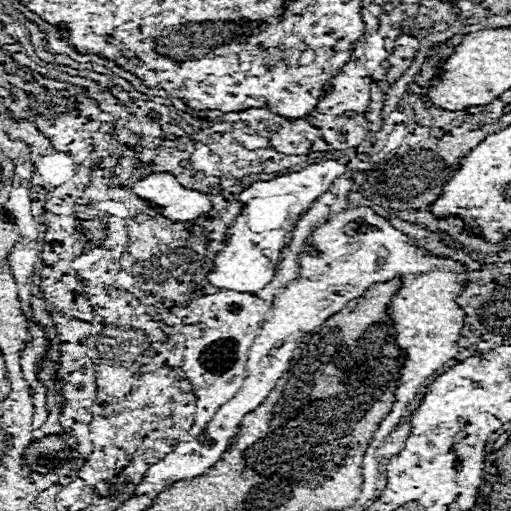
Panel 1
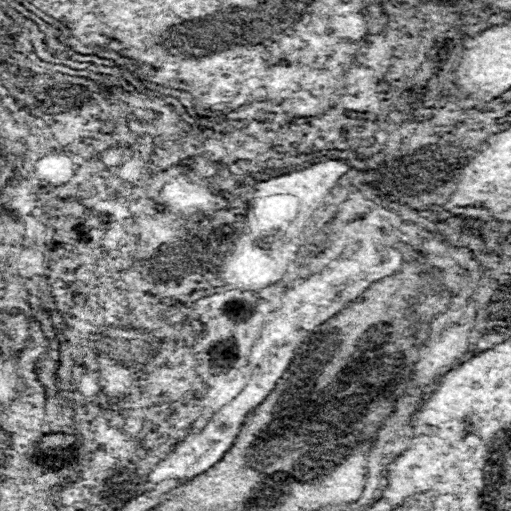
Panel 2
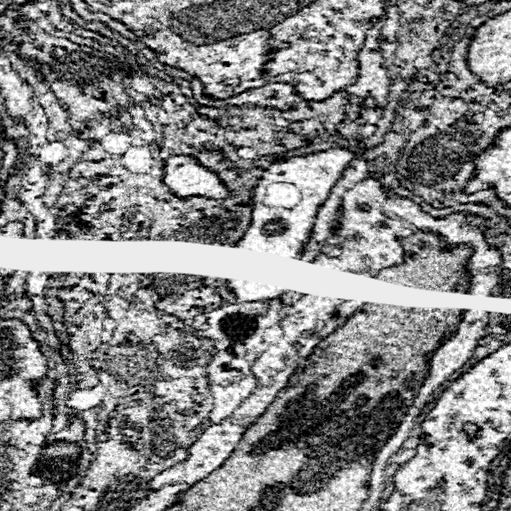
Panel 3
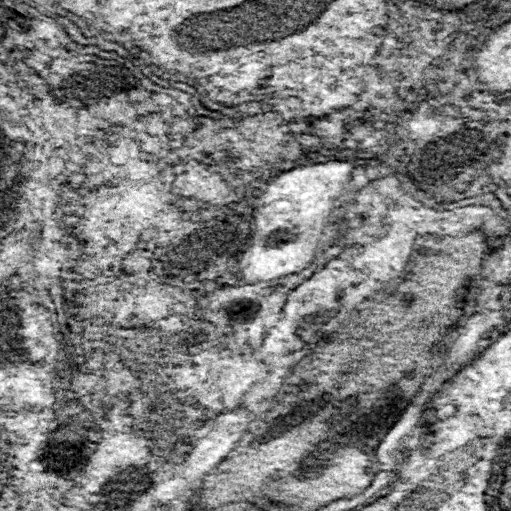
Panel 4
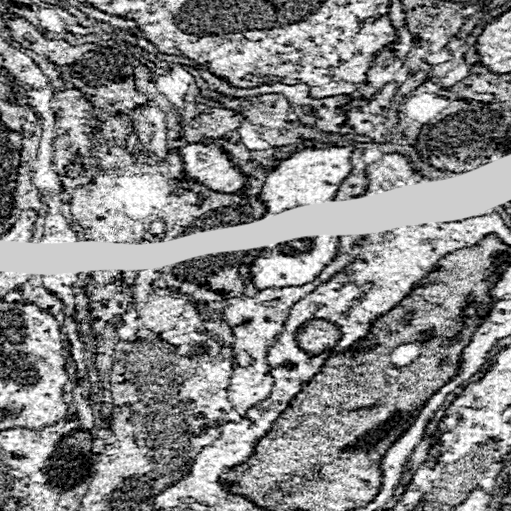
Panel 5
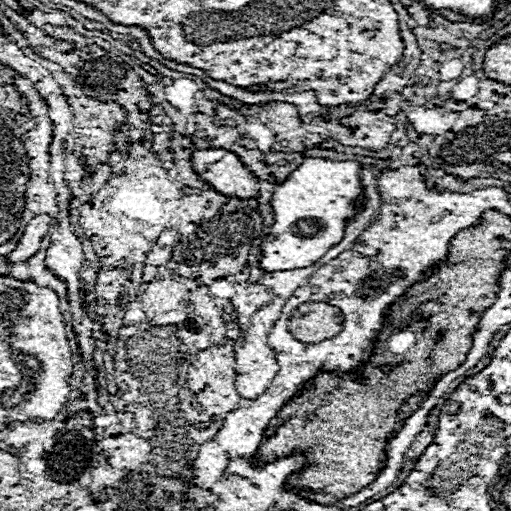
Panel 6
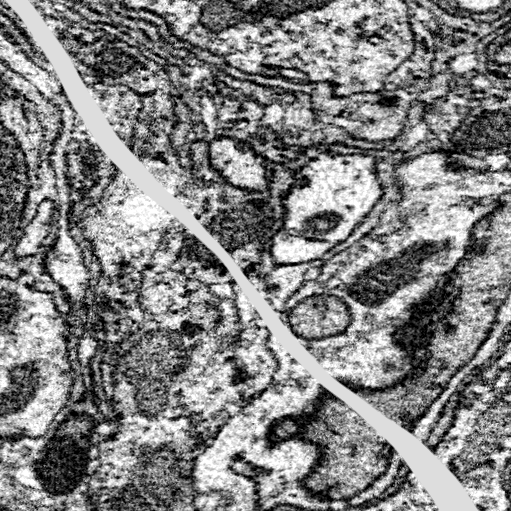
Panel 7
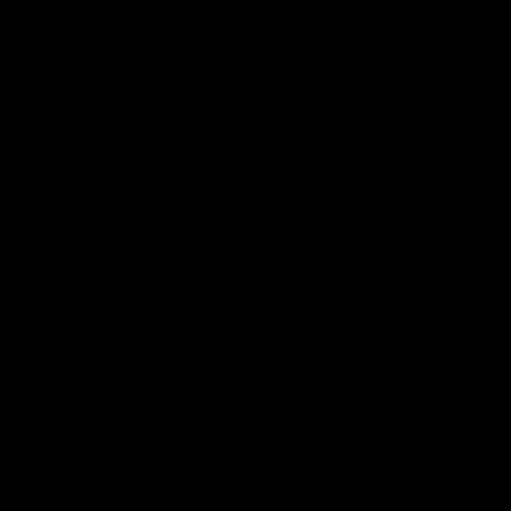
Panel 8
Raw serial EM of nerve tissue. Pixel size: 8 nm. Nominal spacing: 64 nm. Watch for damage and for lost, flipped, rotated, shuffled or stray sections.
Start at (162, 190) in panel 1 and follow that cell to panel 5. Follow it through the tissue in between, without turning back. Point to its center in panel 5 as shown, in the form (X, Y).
(209, 165)

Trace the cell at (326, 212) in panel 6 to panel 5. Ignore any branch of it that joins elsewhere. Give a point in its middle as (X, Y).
(300, 193)

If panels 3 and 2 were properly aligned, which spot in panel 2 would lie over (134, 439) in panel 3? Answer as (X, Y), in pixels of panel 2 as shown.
(135, 429)

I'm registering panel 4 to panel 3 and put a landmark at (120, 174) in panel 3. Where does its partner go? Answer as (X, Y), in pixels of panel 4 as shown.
(119, 185)

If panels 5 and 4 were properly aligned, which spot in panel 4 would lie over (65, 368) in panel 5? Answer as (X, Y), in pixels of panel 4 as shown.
(62, 352)

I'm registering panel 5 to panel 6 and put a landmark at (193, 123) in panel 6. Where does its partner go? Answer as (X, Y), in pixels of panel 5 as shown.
(191, 112)

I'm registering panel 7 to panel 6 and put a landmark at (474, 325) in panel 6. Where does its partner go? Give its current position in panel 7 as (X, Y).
(483, 318)

